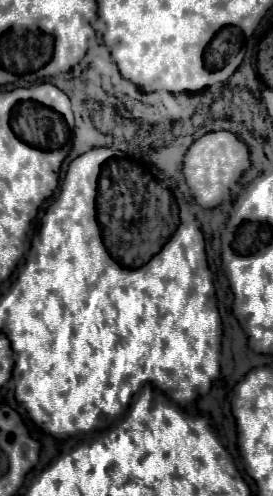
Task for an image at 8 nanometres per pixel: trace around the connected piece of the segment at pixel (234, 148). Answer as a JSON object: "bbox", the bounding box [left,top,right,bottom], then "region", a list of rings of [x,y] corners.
{"bbox":[182,131,250,207],"region":[[[218,131],[218,133],[206,133],[190,145],[184,157],[182,173],[196,203],[200,207],[216,207],[230,193],[230,185],[236,183],[248,167],[250,167],[250,157],[246,145],[236,135],[228,131]]]}

